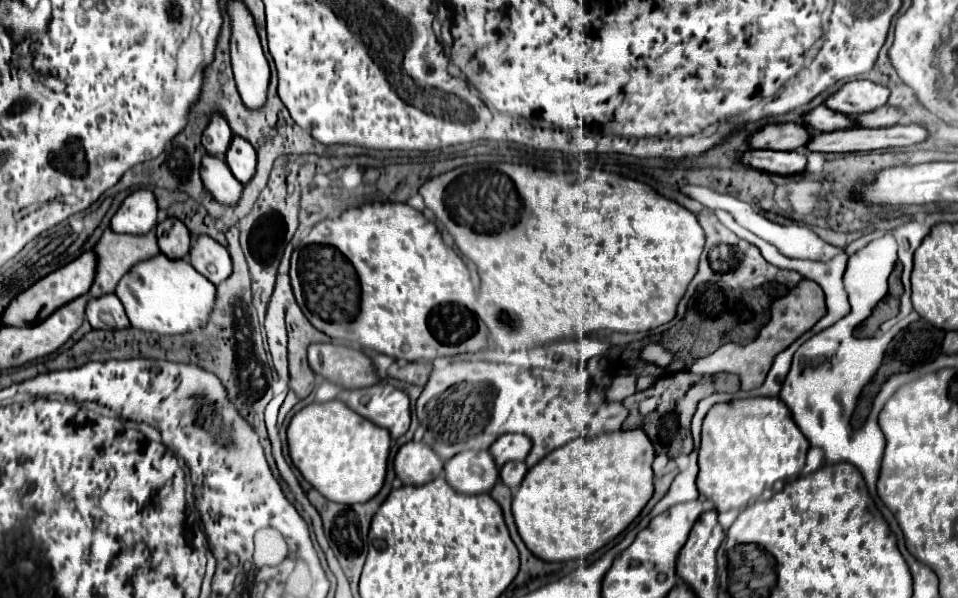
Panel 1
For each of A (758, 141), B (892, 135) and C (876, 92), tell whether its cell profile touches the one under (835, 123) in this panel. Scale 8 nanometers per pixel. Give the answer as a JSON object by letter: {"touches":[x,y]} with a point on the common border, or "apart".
{"A":{"touches":[807,127]},"B":{"touches":[833,130]},"C":{"touches":[836,111]}}

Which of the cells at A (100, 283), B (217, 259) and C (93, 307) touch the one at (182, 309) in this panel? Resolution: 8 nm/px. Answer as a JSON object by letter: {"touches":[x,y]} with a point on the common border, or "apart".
{"A":{"touches":[132,267]},"B":{"touches":[200,273]},"C":{"touches":[123,307]}}

